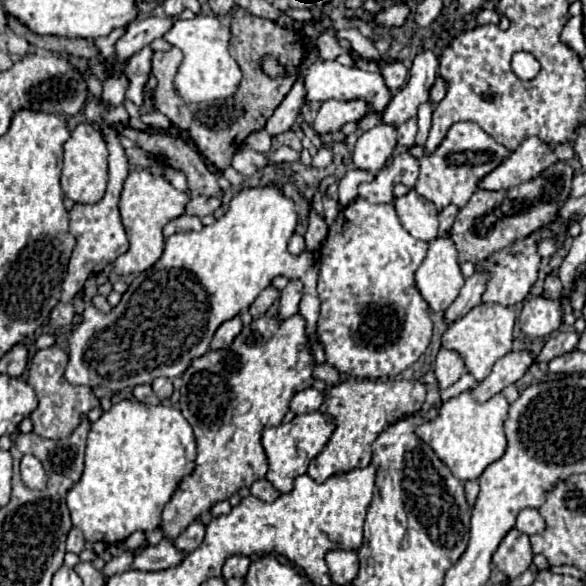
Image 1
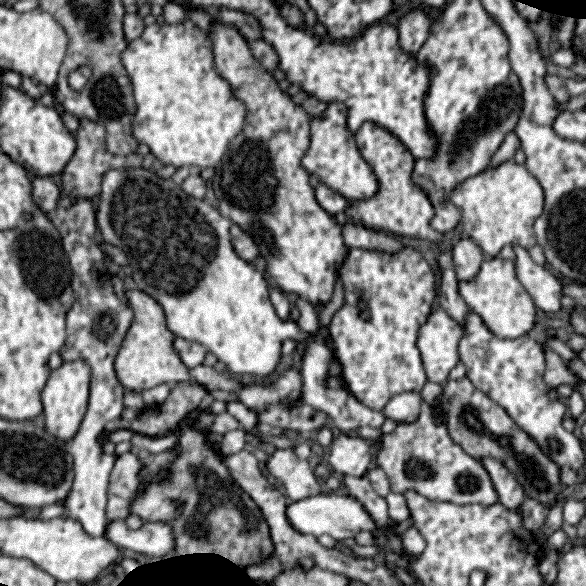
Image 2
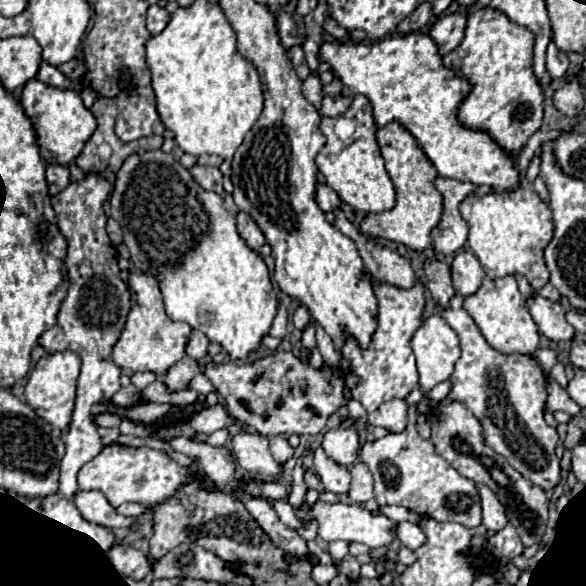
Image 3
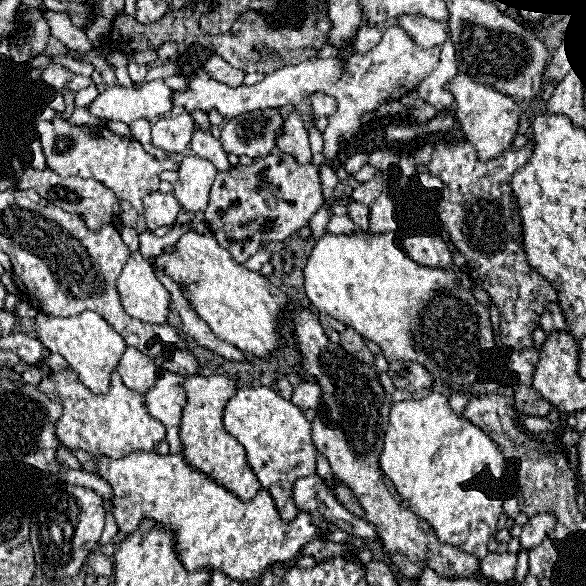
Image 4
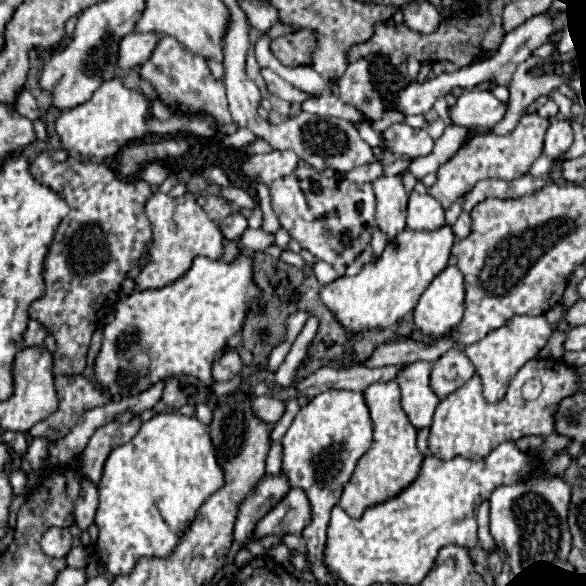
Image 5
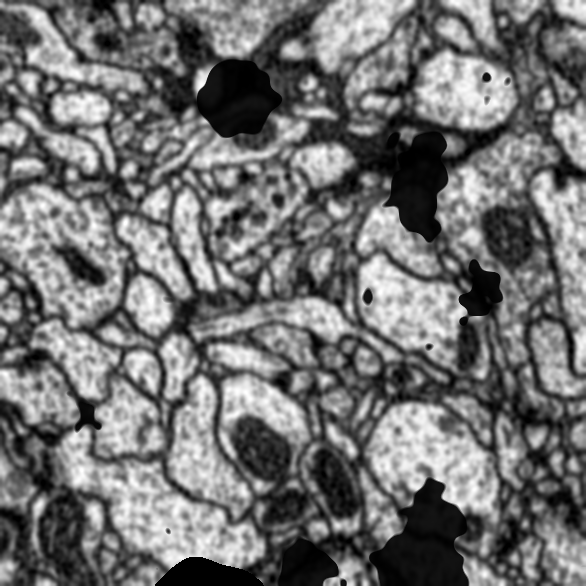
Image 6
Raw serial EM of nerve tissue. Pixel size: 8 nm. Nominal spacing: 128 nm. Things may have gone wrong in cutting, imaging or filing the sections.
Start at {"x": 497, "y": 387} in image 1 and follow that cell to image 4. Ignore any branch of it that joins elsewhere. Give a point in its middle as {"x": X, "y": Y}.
{"x": 32, "y": 350}

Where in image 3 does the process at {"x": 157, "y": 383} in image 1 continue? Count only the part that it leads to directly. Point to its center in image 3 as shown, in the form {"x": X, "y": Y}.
{"x": 209, "y": 177}

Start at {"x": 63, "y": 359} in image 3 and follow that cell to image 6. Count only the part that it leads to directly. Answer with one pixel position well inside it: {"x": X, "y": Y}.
{"x": 468, "y": 94}

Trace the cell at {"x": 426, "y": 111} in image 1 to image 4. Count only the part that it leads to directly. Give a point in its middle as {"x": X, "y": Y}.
{"x": 86, "y": 97}

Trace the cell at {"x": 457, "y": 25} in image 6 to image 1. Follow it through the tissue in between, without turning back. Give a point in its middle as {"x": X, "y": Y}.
{"x": 208, "y": 73}

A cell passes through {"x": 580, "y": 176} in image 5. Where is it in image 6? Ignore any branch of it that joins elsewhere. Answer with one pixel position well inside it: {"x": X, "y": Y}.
{"x": 22, "y": 169}

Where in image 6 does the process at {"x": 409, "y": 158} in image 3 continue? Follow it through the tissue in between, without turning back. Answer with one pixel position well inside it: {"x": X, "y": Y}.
{"x": 195, "y": 462}

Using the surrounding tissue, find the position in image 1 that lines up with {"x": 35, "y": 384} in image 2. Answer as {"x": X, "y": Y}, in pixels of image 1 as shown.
{"x": 49, "y": 163}

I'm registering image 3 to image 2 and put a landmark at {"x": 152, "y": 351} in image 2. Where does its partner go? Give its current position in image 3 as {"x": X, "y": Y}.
{"x": 147, "y": 338}

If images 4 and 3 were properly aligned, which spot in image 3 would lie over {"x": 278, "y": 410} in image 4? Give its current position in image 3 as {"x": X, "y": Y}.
{"x": 345, "y": 187}

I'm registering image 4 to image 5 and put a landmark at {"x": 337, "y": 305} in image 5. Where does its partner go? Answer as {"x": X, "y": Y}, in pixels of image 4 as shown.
{"x": 249, "y": 297}

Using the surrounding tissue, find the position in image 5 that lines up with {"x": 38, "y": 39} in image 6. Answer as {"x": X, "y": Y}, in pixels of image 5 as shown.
{"x": 536, "y": 38}

